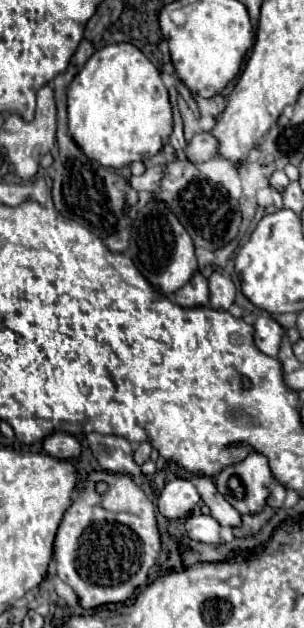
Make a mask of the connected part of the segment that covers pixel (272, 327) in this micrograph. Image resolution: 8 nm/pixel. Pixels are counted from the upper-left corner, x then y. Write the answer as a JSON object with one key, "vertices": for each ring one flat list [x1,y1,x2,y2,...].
{"vertices":[[258,316,258,320,254,322,254,330,258,350,262,350,268,356,276,356,286,330,272,316]]}

